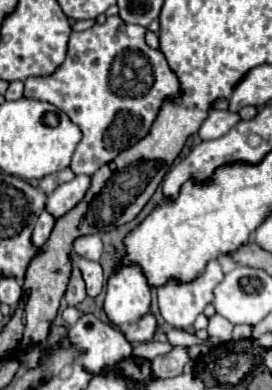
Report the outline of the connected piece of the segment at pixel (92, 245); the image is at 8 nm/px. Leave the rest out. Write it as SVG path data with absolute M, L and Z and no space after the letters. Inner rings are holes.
M86 235L86 237L78 237L74 241L74 253L90 259L90 261L98 261L102 255L102 239L98 235Z

